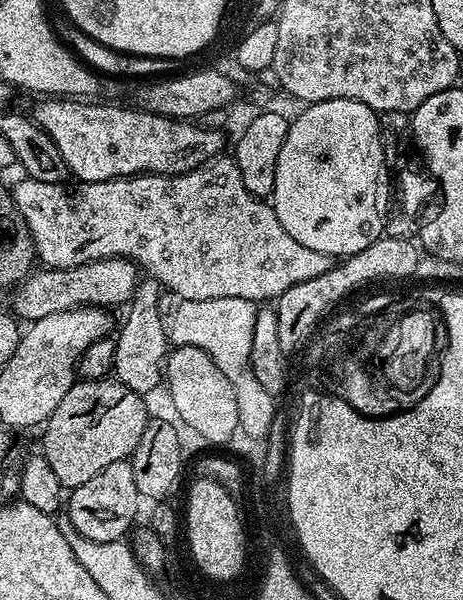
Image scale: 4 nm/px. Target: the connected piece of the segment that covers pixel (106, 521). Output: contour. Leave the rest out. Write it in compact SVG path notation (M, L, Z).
M124 460L111 463L111 467L103 467L99 475L94 475L89 482L71 490L67 497L67 514L76 531L87 539L99 543L119 541L134 528L137 501L139 494L135 487L135 471L132 464Z

